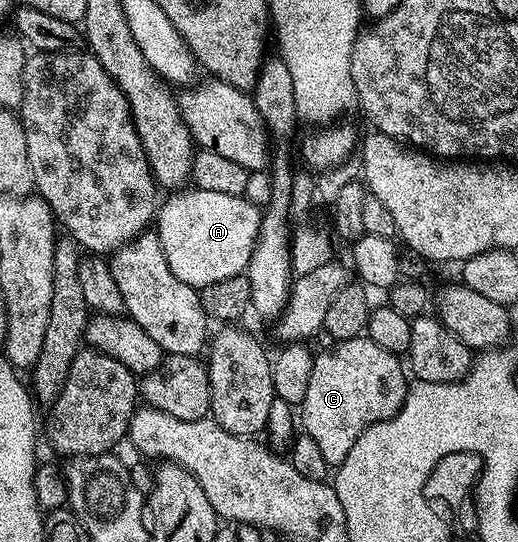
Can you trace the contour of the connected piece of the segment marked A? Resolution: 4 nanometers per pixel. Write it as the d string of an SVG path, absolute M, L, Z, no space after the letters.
M194 186L168 196L157 208L157 231L169 270L196 290L209 286L209 282L221 282L221 278L244 275L259 237L261 208L244 195L216 194Z

